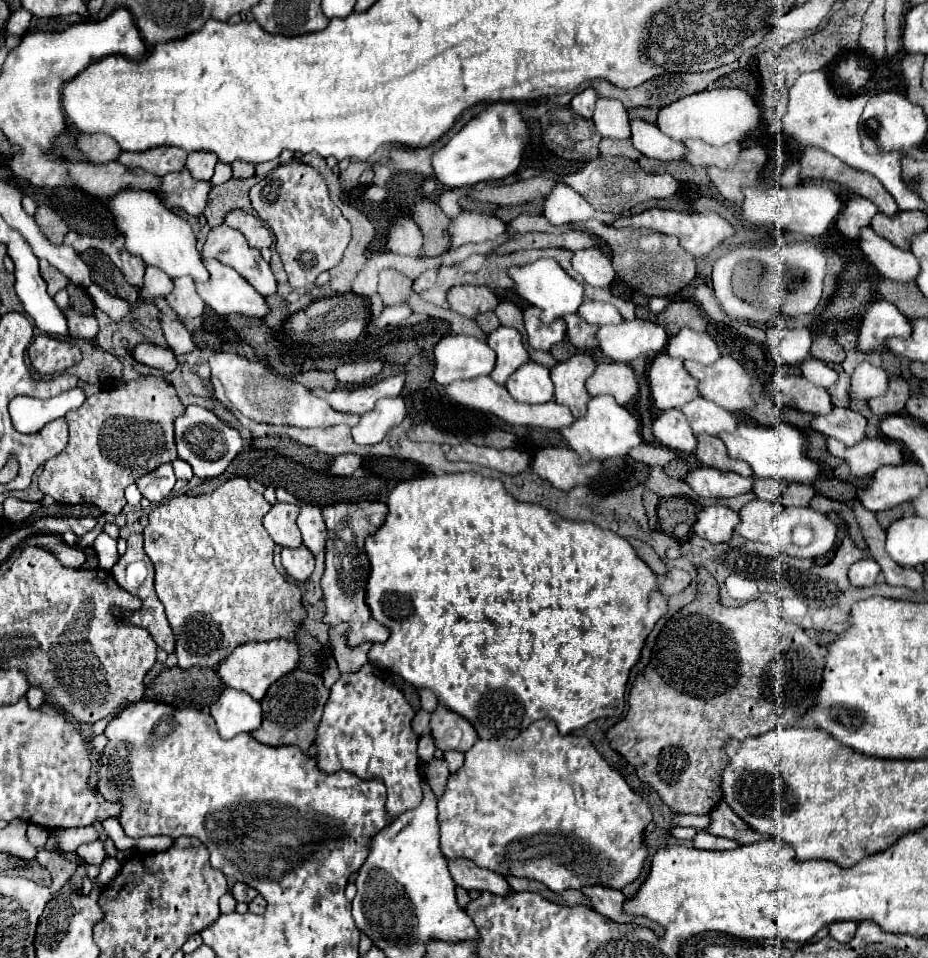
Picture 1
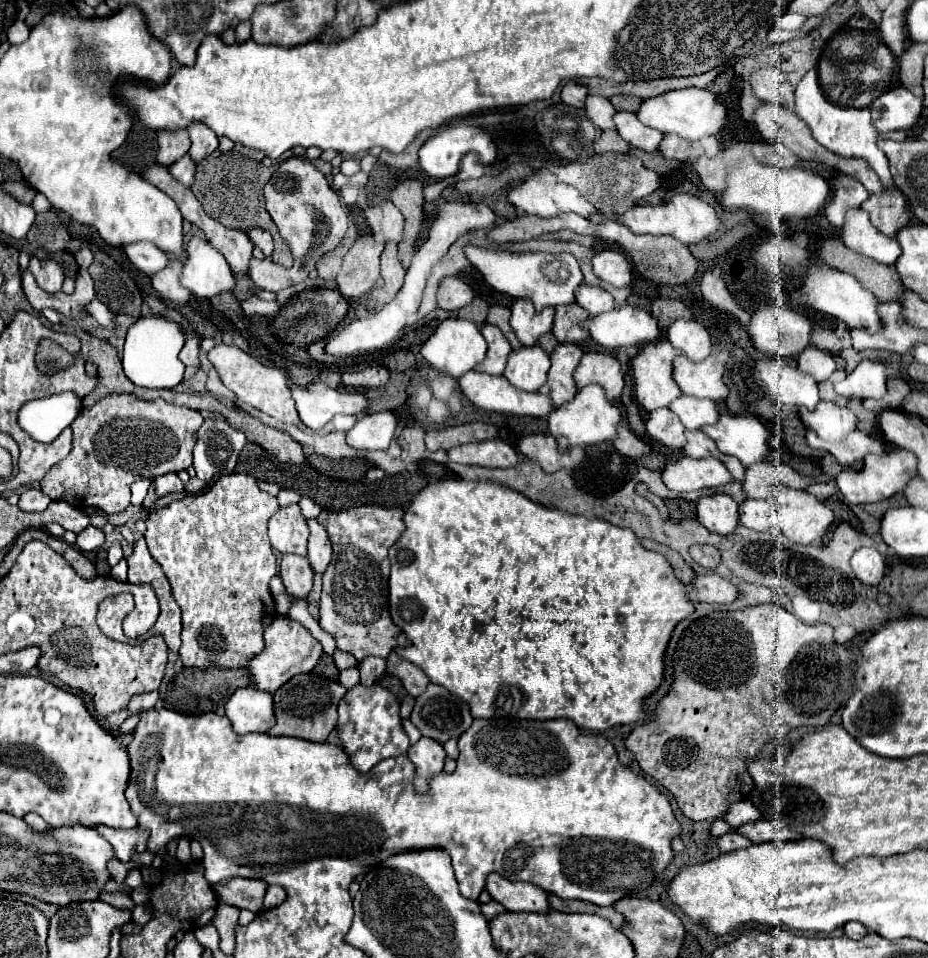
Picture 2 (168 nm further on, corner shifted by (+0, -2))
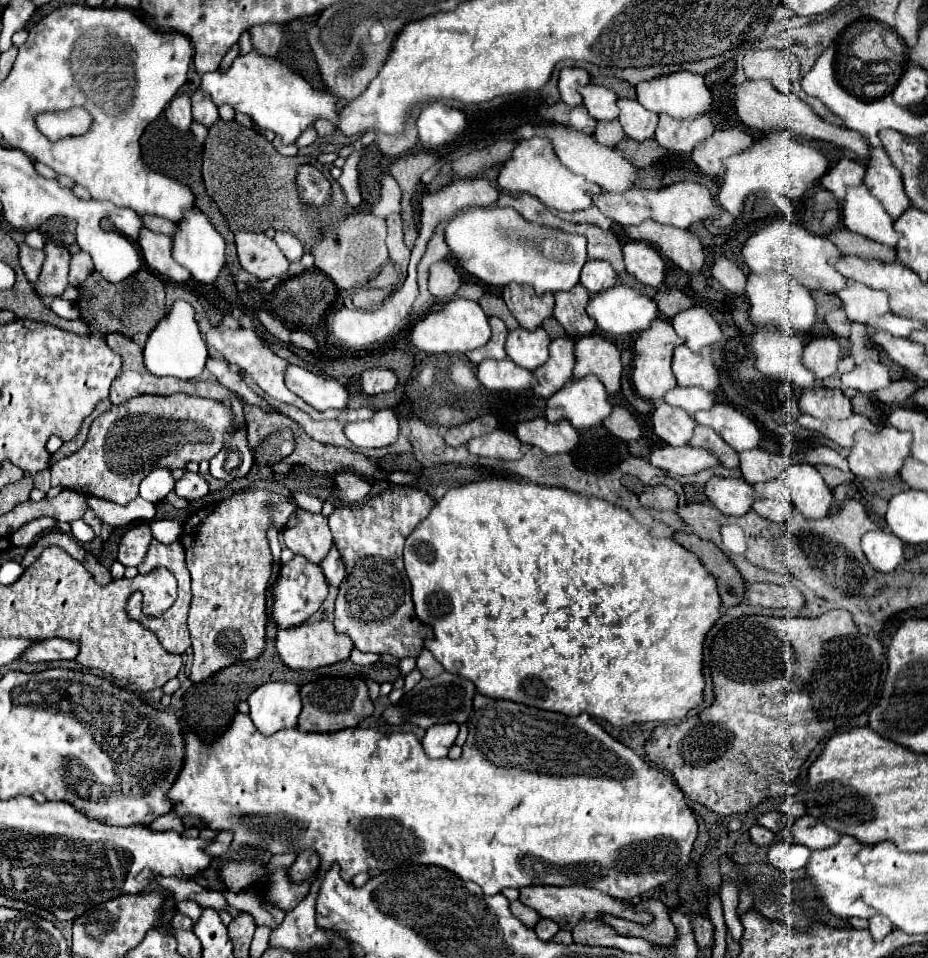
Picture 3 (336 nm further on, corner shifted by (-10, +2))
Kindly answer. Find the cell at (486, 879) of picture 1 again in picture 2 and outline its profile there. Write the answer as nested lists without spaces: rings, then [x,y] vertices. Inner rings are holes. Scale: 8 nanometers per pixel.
[[[489,873],[485,891],[507,911],[549,911],[547,893],[531,883],[513,883],[499,873]]]

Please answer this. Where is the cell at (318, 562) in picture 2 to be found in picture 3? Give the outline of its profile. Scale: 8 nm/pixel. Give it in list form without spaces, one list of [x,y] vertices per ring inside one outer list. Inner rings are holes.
[[[333,547],[333,551],[329,551],[329,555],[321,561],[321,569],[323,569],[323,573],[325,573],[327,583],[331,583],[331,585],[335,585],[335,587],[339,587],[341,581],[345,579],[345,565],[343,565],[341,555],[339,555],[339,551],[337,551],[335,547]]]

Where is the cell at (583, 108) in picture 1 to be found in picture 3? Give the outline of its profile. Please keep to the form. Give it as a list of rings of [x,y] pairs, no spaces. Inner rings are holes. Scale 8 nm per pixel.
[[[563,67],[559,73],[559,93],[561,93],[561,101],[565,101],[567,105],[579,105],[581,103],[581,95],[577,91],[577,87],[589,83],[589,73],[585,69],[579,67]]]

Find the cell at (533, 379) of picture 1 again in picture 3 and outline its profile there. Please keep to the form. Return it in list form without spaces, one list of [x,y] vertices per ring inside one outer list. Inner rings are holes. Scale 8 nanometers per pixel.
[[[523,327],[509,331],[505,341],[505,351],[511,361],[515,361],[519,367],[535,371],[545,359],[549,357],[547,347],[551,339],[543,327],[537,327],[535,331],[527,331]]]

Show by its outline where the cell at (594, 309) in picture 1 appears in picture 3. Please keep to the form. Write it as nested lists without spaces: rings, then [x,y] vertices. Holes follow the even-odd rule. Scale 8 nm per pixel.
[[[587,259],[583,271],[581,271],[581,279],[579,279],[591,293],[597,291],[605,291],[609,287],[615,285],[617,281],[617,273],[613,271],[613,267],[607,261],[601,259]]]

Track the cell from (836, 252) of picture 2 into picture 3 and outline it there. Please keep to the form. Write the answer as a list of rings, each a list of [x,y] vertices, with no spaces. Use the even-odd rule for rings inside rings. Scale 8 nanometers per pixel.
[[[847,227],[835,229],[829,233],[829,239],[839,247],[841,253],[853,253],[863,259],[879,259],[879,261],[895,261],[895,247],[887,247],[875,243],[863,235],[849,231]]]

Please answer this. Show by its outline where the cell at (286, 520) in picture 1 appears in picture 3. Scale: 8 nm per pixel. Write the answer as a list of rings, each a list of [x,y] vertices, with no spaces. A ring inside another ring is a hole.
[[[297,509],[289,517],[283,533],[285,545],[311,563],[321,563],[333,547],[333,535],[329,531],[327,517],[321,513],[313,515],[309,511]]]

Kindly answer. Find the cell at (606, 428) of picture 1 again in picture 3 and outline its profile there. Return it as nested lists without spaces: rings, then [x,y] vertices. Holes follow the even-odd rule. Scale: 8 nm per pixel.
[[[585,375],[581,379],[571,379],[547,399],[545,419],[551,423],[567,419],[575,429],[587,429],[609,417],[611,409],[601,381],[595,375]]]

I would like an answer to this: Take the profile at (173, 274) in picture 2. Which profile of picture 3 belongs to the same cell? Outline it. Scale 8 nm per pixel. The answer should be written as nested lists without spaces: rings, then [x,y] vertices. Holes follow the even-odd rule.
[[[143,225],[141,231],[139,231],[139,247],[143,251],[145,263],[153,271],[157,271],[165,277],[171,277],[173,281],[179,281],[179,283],[189,279],[189,271],[173,259],[171,239],[167,235],[155,233],[155,231],[151,231]]]

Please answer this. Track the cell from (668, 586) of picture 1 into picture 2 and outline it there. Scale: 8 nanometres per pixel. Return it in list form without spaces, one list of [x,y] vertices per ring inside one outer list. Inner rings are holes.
[[[715,573],[697,575],[695,581],[689,585],[687,597],[691,601],[705,601],[705,603],[731,603],[735,601],[739,591]]]

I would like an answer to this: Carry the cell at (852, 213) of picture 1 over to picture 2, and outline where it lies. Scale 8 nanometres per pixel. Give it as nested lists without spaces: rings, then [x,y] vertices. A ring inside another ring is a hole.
[[[841,175],[833,181],[833,197],[831,203],[825,211],[829,223],[837,229],[843,227],[843,217],[849,209],[853,207],[861,207],[861,203],[869,197],[867,189],[861,187],[861,183],[857,179],[851,179],[847,175]]]

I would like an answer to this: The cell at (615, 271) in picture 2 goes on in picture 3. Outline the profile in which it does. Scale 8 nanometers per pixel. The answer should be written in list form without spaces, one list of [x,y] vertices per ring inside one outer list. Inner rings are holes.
[[[633,241],[623,247],[625,267],[635,275],[643,285],[659,287],[665,279],[665,261],[663,257],[645,241]]]

